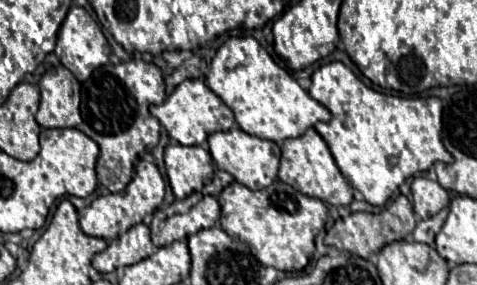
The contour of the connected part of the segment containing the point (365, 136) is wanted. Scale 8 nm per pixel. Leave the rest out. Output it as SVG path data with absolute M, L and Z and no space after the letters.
M340 61L318 67L312 73L308 93L332 113L328 123L316 123L314 129L328 143L346 181L376 207L382 207L408 177L426 173L436 161L452 163L452 155L440 139L442 103L438 97L424 99L378 93L366 87Z

